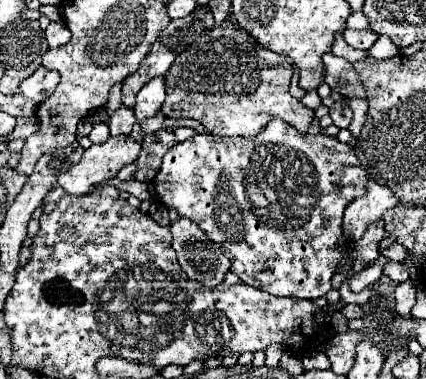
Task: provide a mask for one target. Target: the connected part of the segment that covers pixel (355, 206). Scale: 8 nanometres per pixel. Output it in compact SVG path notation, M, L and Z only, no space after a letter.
M373 179L367 181L365 189L367 193L361 197L355 197L347 205L343 215L343 231L345 231L345 237L351 241L361 239L369 223L379 221L387 209L399 203L399 199L389 187L383 187Z

